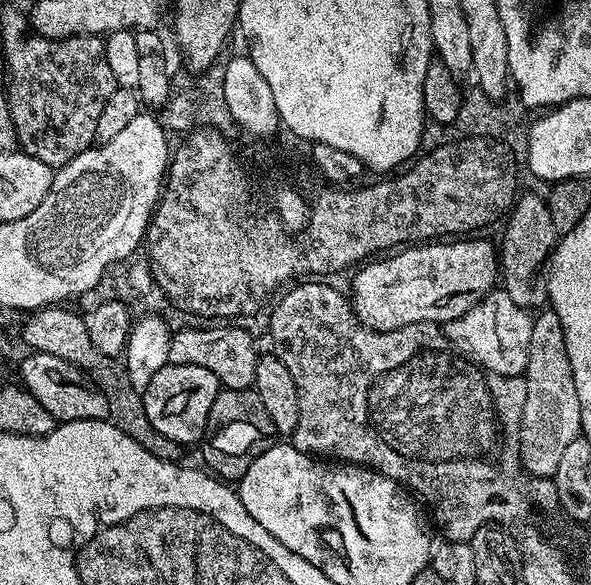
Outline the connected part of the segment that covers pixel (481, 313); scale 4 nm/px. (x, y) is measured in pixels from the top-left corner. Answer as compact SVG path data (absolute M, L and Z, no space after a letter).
M497 287L487 293L484 298L466 315L447 322L446 336L461 354L467 355L480 368L494 375L518 377L523 374L530 351L530 331L533 314L523 309L503 288Z

